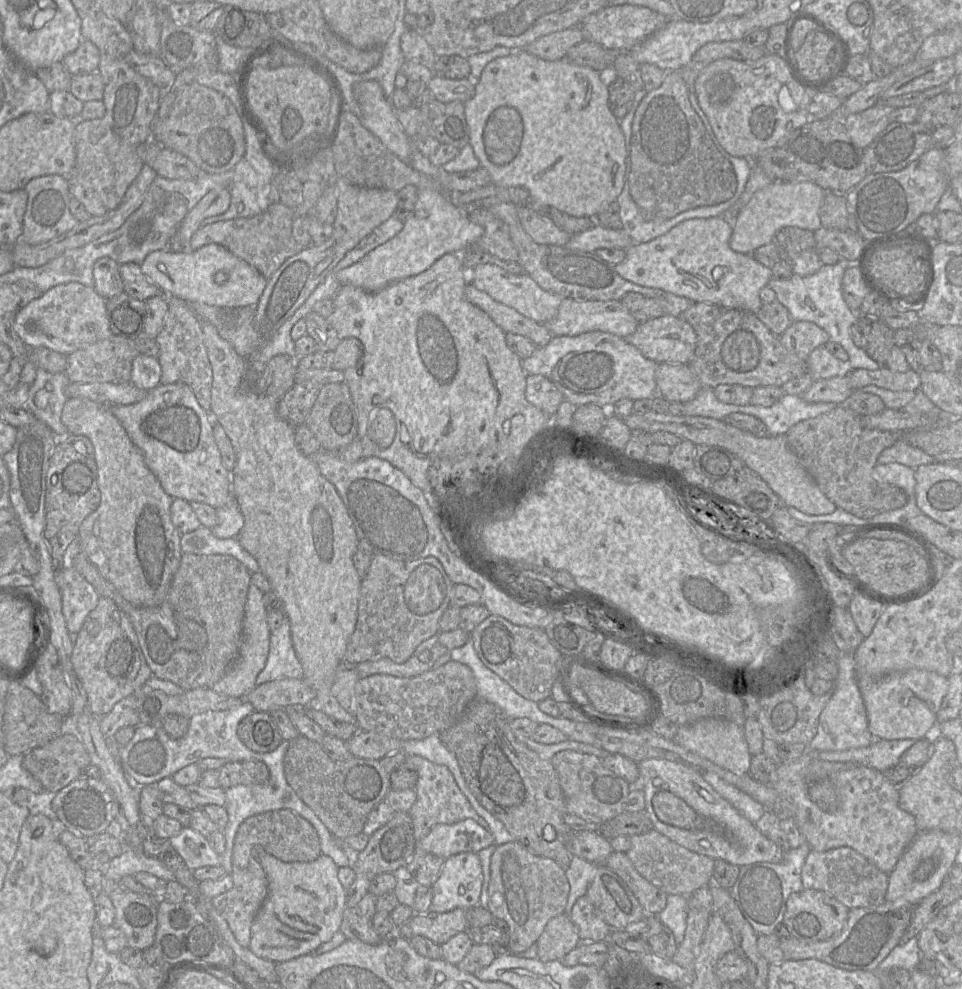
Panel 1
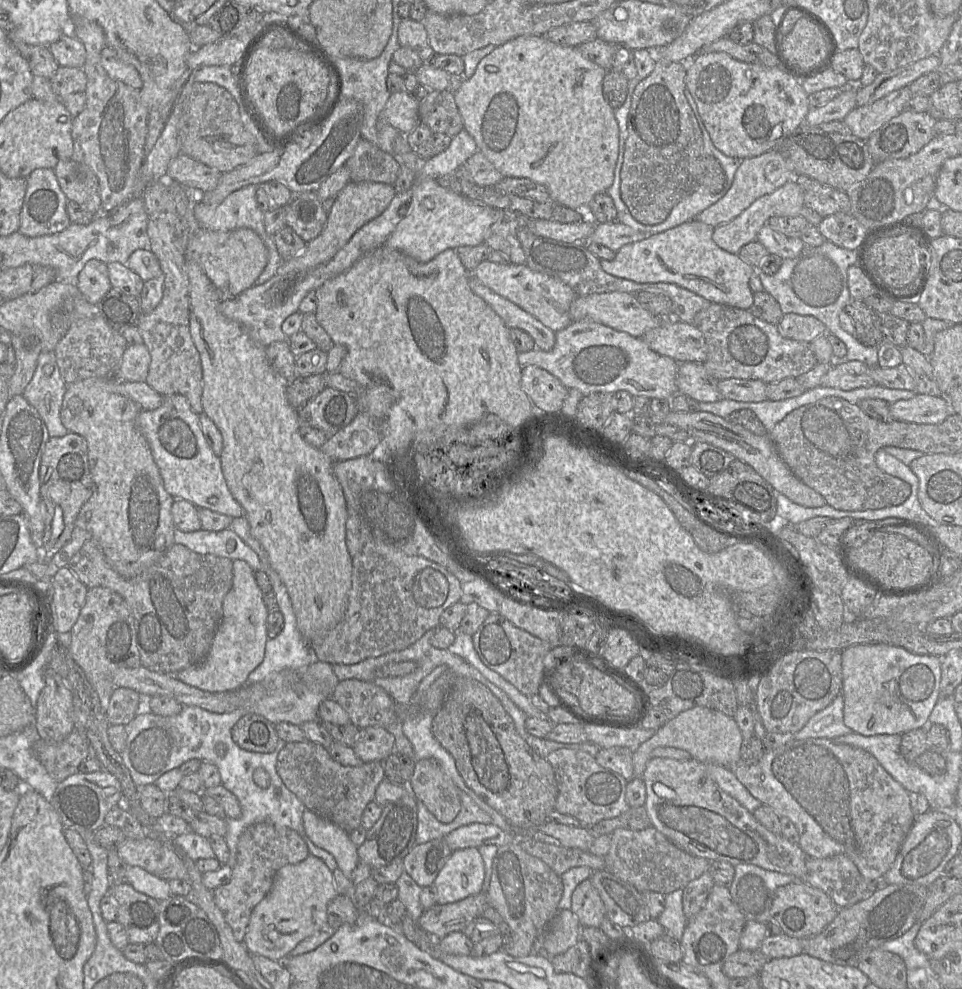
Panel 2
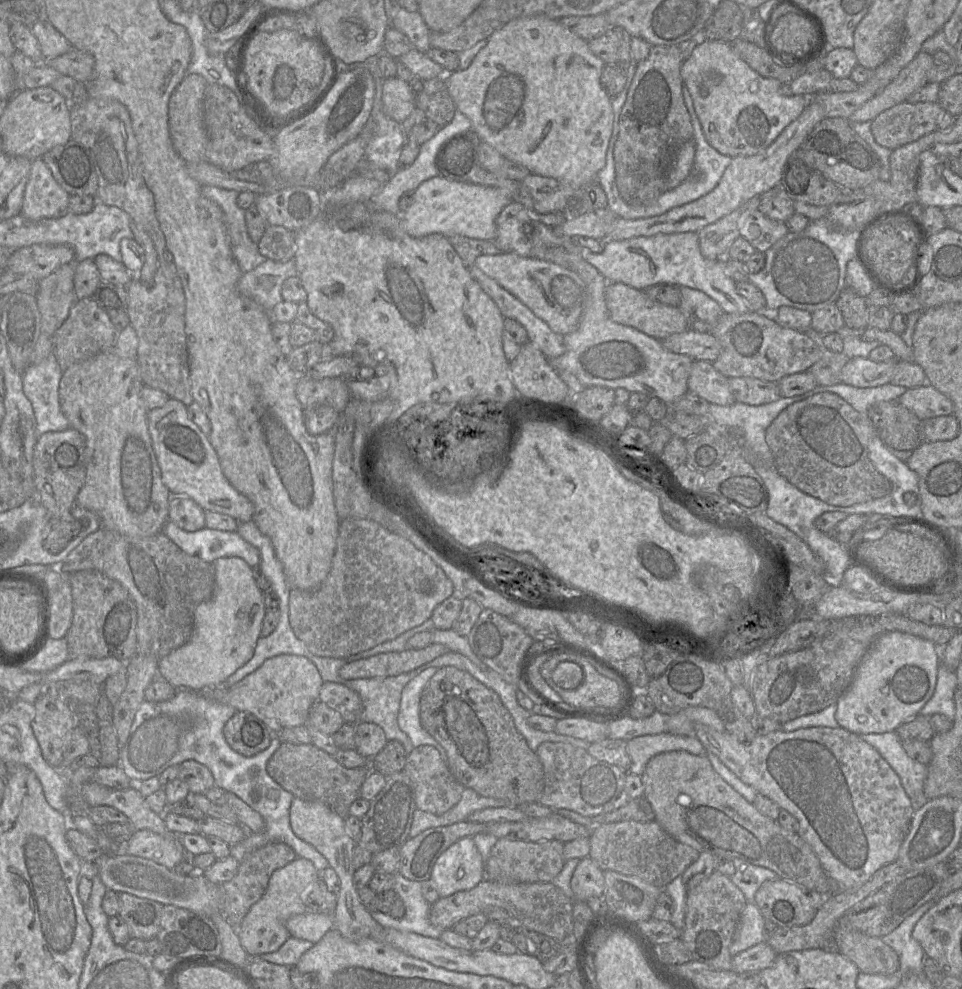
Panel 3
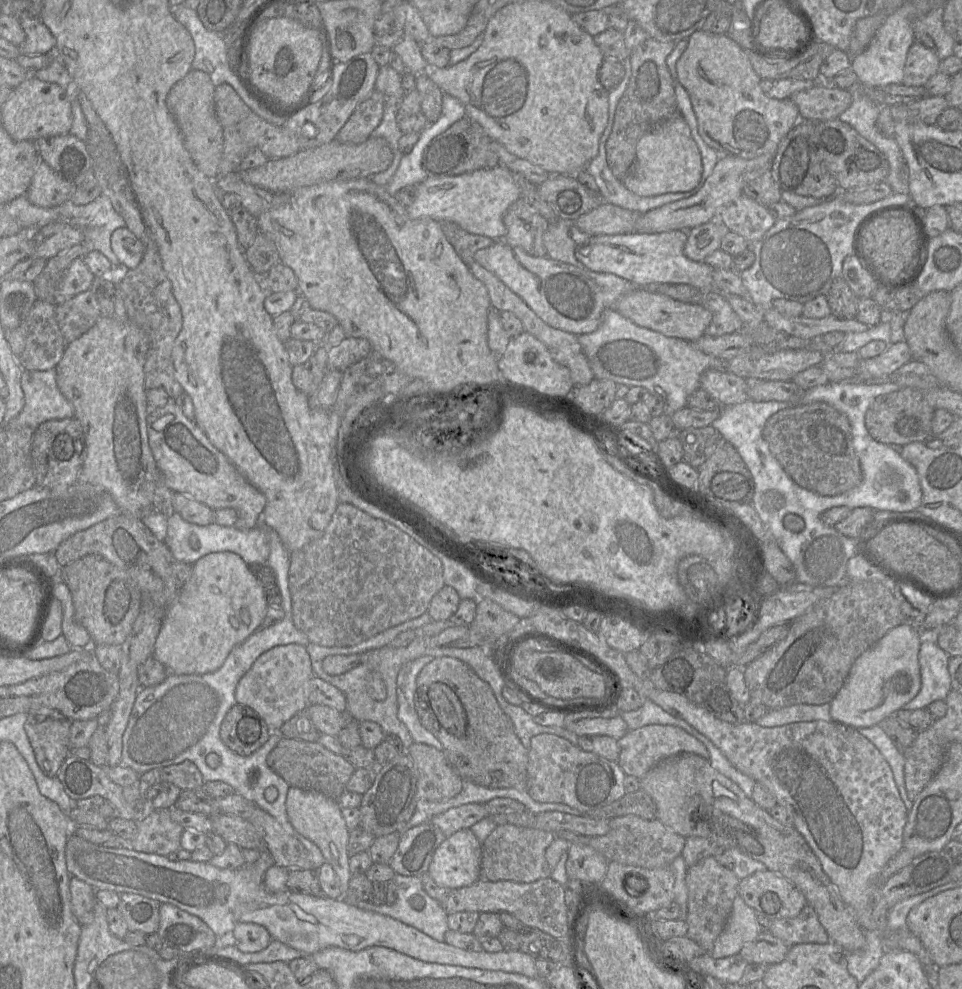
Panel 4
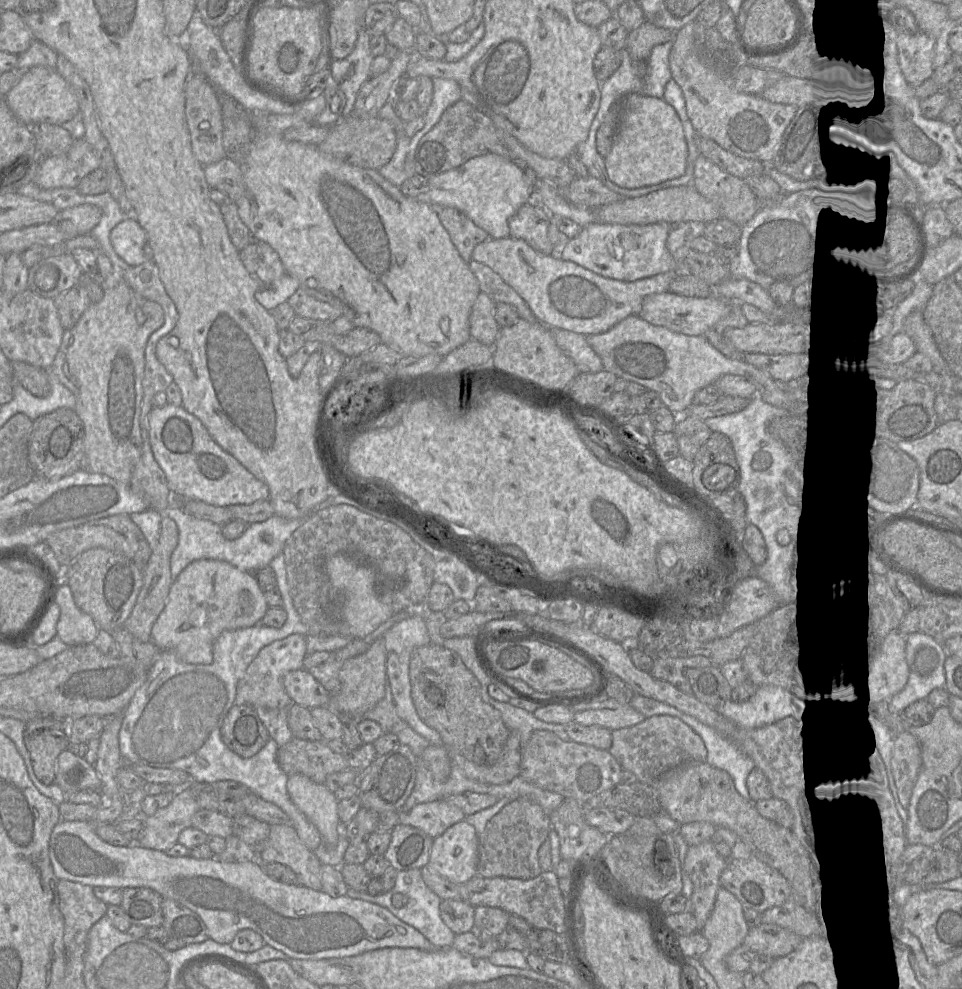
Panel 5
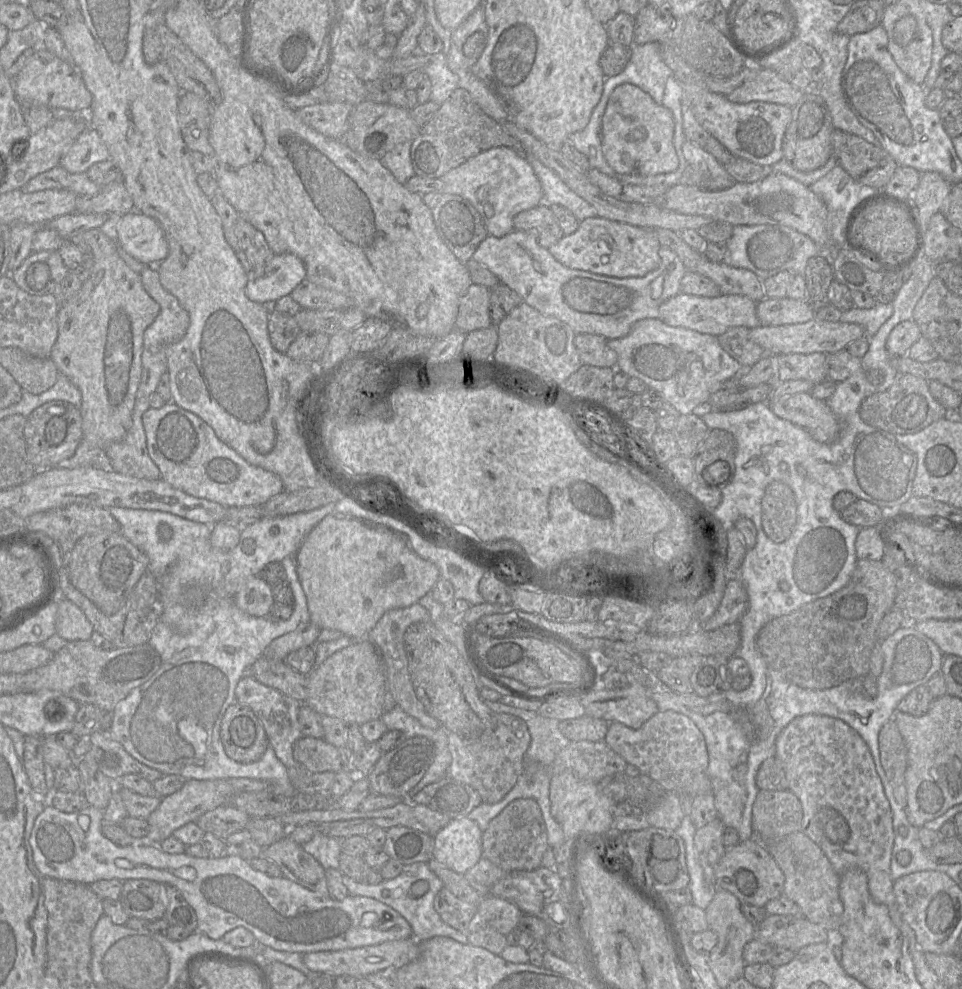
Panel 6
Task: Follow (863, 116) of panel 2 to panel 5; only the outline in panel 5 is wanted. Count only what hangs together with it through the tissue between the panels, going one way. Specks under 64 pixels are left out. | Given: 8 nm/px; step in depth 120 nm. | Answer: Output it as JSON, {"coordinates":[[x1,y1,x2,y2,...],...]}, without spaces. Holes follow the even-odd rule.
{"coordinates":[[923,31,901,32,898,38,899,65,910,85,919,85,933,73,934,40]]}

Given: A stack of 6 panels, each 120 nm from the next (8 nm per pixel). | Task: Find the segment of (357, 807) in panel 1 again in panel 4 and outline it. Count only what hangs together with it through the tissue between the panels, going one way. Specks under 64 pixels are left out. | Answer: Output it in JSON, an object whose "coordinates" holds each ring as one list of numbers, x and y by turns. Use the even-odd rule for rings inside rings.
{"coordinates":[[281,737,266,758,268,767,291,786,303,790,316,791,334,800,345,792,346,784,356,768,318,742,307,742]]}

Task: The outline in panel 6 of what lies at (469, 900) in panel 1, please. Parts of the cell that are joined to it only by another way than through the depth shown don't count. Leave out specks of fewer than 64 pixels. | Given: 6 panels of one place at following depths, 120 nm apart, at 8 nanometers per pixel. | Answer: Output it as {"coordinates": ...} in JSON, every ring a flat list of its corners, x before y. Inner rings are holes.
{"coordinates":[[468,817,453,818,433,836,432,857,463,875,482,857,482,833]]}

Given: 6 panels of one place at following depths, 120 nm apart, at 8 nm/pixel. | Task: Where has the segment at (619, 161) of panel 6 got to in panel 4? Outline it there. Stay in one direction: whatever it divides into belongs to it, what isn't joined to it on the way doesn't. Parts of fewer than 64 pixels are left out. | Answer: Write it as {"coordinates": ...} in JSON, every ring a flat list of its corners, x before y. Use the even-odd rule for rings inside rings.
{"coordinates":[[677,113,641,137,632,171,622,182,629,191,641,196,686,192,705,181,702,180,702,169,701,154,690,127,684,117]]}

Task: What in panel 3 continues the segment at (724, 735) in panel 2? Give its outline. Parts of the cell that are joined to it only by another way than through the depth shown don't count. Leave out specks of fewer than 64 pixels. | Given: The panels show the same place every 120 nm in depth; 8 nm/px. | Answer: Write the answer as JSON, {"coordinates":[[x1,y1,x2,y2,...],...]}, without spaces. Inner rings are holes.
{"coordinates":[[691,706,668,716,667,731,675,735,695,736,695,723,702,723,717,731,726,731,717,711,702,706]]}

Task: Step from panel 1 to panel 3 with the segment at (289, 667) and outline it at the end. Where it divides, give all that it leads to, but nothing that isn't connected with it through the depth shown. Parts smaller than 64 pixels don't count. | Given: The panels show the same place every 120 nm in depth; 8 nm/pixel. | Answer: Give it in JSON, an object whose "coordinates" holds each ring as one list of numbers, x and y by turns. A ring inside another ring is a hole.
{"coordinates":[[289,606,288,610,285,611,285,615,280,614,275,630,269,636,261,636,258,639,253,657,231,674,223,685,234,685,259,668,267,659,282,654,303,656,311,661,312,653,307,646,297,638,291,628,289,622]]}

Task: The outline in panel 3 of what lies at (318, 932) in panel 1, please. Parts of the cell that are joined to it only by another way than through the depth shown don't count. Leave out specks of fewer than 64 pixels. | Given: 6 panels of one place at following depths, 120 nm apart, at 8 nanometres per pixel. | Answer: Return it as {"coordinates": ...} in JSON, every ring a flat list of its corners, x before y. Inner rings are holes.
{"coordinates":[[299,857,273,872,264,895,252,905,237,929,240,943,249,956,275,952,291,937,286,928,286,922,290,917,308,911,308,896,312,890,312,885,319,879,321,879,321,872,315,868,313,863]]}

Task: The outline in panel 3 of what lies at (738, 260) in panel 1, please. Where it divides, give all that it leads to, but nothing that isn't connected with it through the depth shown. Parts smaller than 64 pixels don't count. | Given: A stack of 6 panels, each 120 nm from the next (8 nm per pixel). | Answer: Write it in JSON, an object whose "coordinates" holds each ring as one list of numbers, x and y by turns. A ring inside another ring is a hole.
{"coordinates":[[697,232,659,233,649,237,605,241,601,253,584,251,583,258,608,282,623,283,641,291,658,284,689,287,714,299,725,313,751,311,745,299,737,293,736,282,726,274,724,260,703,257]]}

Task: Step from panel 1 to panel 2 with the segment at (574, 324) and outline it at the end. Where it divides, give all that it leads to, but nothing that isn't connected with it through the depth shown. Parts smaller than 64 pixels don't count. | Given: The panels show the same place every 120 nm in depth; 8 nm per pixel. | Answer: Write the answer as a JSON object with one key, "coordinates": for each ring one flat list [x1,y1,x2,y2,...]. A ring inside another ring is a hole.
{"coordinates":[[596,293,576,296,570,305,571,322,591,320,634,337,657,327,662,318,642,307,634,294]]}

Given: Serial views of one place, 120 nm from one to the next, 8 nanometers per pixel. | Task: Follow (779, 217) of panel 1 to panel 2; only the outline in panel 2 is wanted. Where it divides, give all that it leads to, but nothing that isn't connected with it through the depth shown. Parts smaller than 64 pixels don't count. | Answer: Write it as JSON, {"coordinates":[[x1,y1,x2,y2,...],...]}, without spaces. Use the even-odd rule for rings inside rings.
{"coordinates":[[791,179,773,192,757,198,730,221,714,227,712,239,721,249,731,254,738,254,744,245,756,240,759,230,767,224,769,218,774,216,802,216,803,206,803,191,796,180]]}

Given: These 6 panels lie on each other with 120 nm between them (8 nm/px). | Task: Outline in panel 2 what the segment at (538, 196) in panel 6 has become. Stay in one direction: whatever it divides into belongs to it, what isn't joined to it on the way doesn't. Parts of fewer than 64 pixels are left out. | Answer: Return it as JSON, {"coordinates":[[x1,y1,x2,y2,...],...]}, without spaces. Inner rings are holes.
{"coordinates":[[400,133,395,139,393,156,400,165,405,165,415,174,411,210,398,223,385,246,420,263,426,263,446,249,482,244,491,225,497,220,500,209,484,203,474,203,442,186,437,179,424,175,423,160,409,145,406,135]]}

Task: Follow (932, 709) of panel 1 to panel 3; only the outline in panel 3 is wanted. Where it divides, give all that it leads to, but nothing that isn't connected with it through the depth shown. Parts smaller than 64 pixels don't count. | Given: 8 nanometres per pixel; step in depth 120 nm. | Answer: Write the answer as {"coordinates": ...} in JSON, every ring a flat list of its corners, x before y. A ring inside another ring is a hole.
{"coordinates":[[898,631,883,633,862,657,851,684,836,702,835,719,840,727,857,735,895,731,901,724,918,715,932,697,940,664,941,649,931,641]]}

